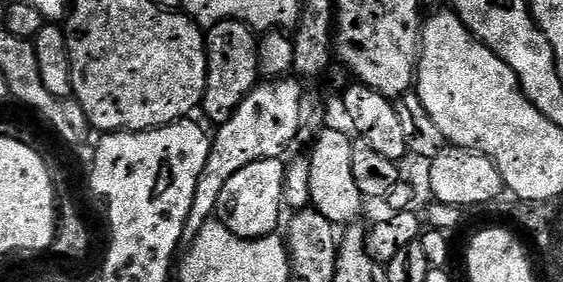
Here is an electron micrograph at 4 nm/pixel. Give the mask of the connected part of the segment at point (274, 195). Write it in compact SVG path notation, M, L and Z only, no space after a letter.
M265 158L240 168L240 172L224 184L218 197L216 214L222 225L227 226L237 238L253 240L271 237L277 231L274 229L284 211L282 193L286 187L286 167L287 163L282 158Z

